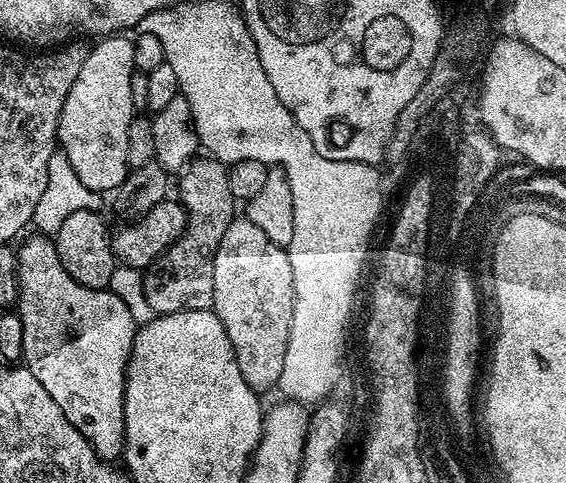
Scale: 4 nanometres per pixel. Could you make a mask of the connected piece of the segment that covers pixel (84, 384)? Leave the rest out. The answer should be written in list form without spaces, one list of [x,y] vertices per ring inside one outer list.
[[[48,236],[28,238],[16,250],[18,267],[18,313],[22,324],[23,365],[50,392],[54,404],[62,408],[62,416],[78,428],[78,432],[105,460],[119,459],[124,453],[124,373],[136,339],[138,323],[126,304],[110,289],[86,288],[62,268],[56,243]]]

